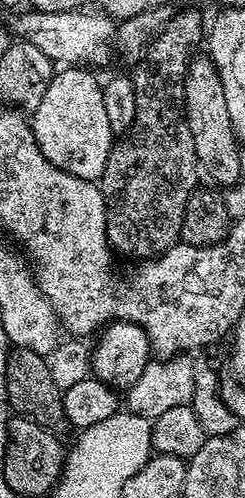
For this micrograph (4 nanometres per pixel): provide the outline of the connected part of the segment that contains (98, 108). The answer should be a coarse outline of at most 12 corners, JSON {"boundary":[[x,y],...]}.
{"boundary":[[60,68],[29,120],[49,165],[98,182],[113,134],[103,85]]}

